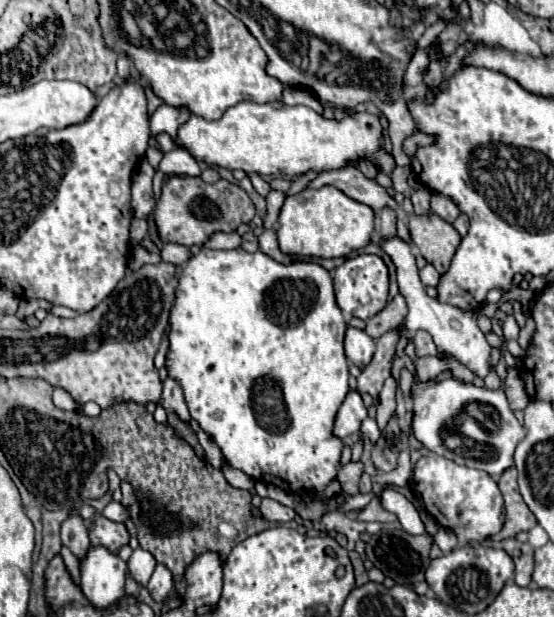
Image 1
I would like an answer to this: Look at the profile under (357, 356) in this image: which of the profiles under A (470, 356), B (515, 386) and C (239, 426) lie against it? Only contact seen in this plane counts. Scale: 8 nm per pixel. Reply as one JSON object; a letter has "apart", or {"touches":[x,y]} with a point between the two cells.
{"A":"apart","B":"apart","C":{"touches":[343,346]}}

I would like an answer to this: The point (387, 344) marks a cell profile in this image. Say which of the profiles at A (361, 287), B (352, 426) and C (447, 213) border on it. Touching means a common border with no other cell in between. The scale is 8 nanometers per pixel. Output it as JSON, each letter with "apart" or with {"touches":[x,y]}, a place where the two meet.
{"A":"apart","B":{"touches":[356,390]},"C":"apart"}

